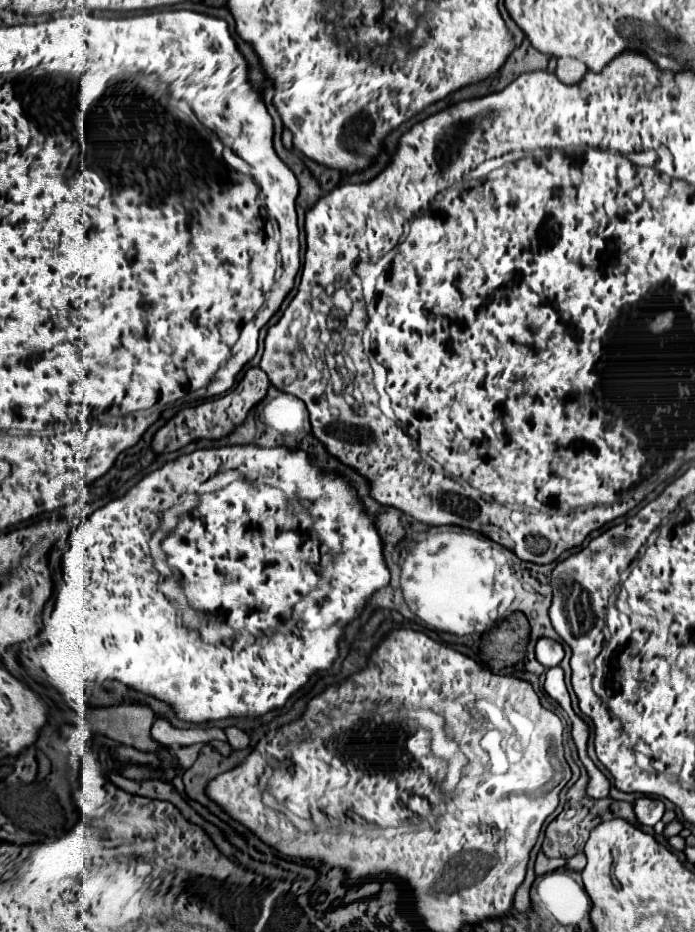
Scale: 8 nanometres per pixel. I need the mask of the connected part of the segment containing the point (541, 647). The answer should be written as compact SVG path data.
M540 638L536 644L536 660L544 666L544 668L554 668L562 662L564 658L564 648L560 642L552 640L552 638Z

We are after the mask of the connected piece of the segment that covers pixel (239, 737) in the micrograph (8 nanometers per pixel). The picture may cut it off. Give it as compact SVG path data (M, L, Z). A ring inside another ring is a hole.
M224 728L226 732L226 738L228 738L228 744L234 748L234 750L240 750L240 748L246 748L248 746L248 736L244 732L240 732L238 728Z

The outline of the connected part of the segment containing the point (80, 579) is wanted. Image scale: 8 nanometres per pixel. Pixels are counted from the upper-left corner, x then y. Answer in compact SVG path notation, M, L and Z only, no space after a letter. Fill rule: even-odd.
M226 446L226 448L210 448L210 450L196 450L196 452L192 452L192 454L188 454L188 456L180 456L180 458L178 458L178 460L174 460L174 462L170 462L170 464L166 464L166 466L164 466L164 468L160 468L160 470L156 470L156 472L154 472L154 474L148 474L148 476L146 476L146 478L142 478L142 480L140 480L140 482L138 482L138 484L136 484L136 486L134 486L134 488L131 488L131 489L129 489L129 490L128 490L128 494L126 494L126 496L124 496L124 498L120 498L120 500L116 500L116 502L108 502L108 504L106 504L106 506L104 506L104 508L100 508L100 510L96 510L96 512L94 512L94 514L92 514L92 516L90 516L90 518L88 518L88 520L86 520L86 524L82 524L82 526L78 526L78 530L76 530L76 532L74 532L74 534L72 534L72 538L70 538L70 550L68 550L68 552L66 552L66 554L64 554L64 558L62 558L62 578L64 578L64 582L66 582L66 584L60 584L60 586L58 586L58 590L56 590L56 608L54 608L54 612L52 612L52 616L50 616L50 620L46 620L46 622L44 622L44 626L46 626L46 628L44 628L44 640L46 640L46 642L44 642L44 646L40 646L40 648L38 648L38 654L40 654L40 658L42 658L42 666L44 666L44 670L46 670L46 672L48 672L48 678L52 678L52 682L54 682L54 684L56 684L56 686L58 686L58 688L60 688L60 690L62 690L62 692L82 692L82 694L88 694L88 692L90 692L90 690L92 690L92 686L94 686L94 684L96 684L96 682L98 682L98 684L100 684L100 682L104 682L104 680L120 680L120 682L122 682L122 684L126 684L126 686L130 686L130 688L134 688L134 690L140 690L140 692L144 692L144 694L152 694L152 696L156 696L156 698L160 698L160 700L164 700L164 702L168 702L168 704L170 704L170 706L172 706L172 708L174 708L174 710L176 710L176 714L178 714L178 716L180 716L180 718L182 718L182 720L188 720L188 722L206 722L206 720L220 720L220 718L228 718L228 716L260 716L260 714L266 714L266 712L270 712L270 710L274 710L274 708L280 708L280 706L284 706L284 702L286 702L286 700L288 700L288 698L290 698L290 696L292 696L292 694L294 694L294 692L296 692L296 690L298 690L298 688L300 688L300 686L302 686L302 684L306 684L306 682L308 682L308 676L310 676L310 674L314 674L314 672L316 672L316 670L322 670L322 668L330 668L330 664L332 664L332 662L334 662L334 660L336 660L336 656L338 656L338 648L336 648L336 642L338 642L338 638L340 638L340 634L342 634L342 626L344 626L344 624L346 624L346 622L348 622L348 620L350 620L350 618L354 618L354 616L356 616L356 614L358 614L358 612L360 612L360 608L362 608L362 606L364 606L364 604L366 604L366 602L368 602L368 598L370 598L370 596L372 596L372 594L374 594L374 592L376 592L376 590L378 590L378 588L382 588L382 586L386 586L386 584L388 584L388 578L390 578L390 572L388 572L388 568L386 568L386 564L384 564L384 562L382 562L382 540L380 540L380 536L378 536L378 532L376 532L376 530L374 530L374 526L372 526L372 524L374 524L374 522L372 522L372 516L368 516L368 514L366 514L366 512L364 512L364 508L362 508L362 504L360 504L360 500L358 500L358 498L356 498L356 492L354 492L354 488L350 488L350 484L348 484L348 482L346 482L346 480L344 480L344 478L340 478L340 476L336 476L336 474L320 474L320 470L316 470L316 468L312 468L312 466L310 466L310 464L308 464L308 454L306 454L306 452L288 452L288 450L286 450L286 448L254 448L254 446ZM166 484L170 484L170 494L164 494L164 492L162 492L162 490L166 490ZM212 492L215 492L215 493L213 493L213 498L210 498L210 503L208 503L208 494L207 494L207 493L212 493ZM298 502L302 502L302 505L303 505L303 506L304 506L304 507L305 507L305 508L307 508L307 509L308 509L308 511L309 511L309 512L310 512L310 514L311 514L311 515L312 515L312 516L313 516L313 517L314 517L314 518L315 518L315 519L316 519L316 522L315 522L315 524L314 524L314 522L312 522L312 518L310 518L310 516L308 516L308 512L304 512L304 508L302 508L302 506L300 506L300 504L298 504ZM172 506L175 506L175 507L177 507L177 508L176 508L176 510L175 510L175 512L176 512L176 513L177 513L177 514L178 514L178 516L177 516L177 519L175 519L175 526L172 526L172 528L174 528L174 529L175 529L175 528L176 528L176 527L177 527L177 524L178 524L178 521L179 521L179 517L180 517L180 516L181 516L181 515L184 515L184 514L188 514L188 516L194 516L194 518L182 518L182 522L180 522L180 524L178 524L178 528L176 528L176 530L174 530L174 532L172 532L172 533L170 533L170 536L169 536L169 537L167 537L167 538L166 538L166 539L165 539L165 540L164 540L164 541L163 541L163 543L162 543L162 549L163 549L163 550L164 550L164 552L165 552L165 553L166 553L166 554L167 554L167 556L168 556L168 563L169 563L169 565L171 565L171 566L175 566L175 567L176 567L176 569L177 569L177 570L178 570L178 572L180 572L180 582L182 582L182 588L184 588L184 592L186 592L186 596L188 596L188 604L187 604L187 608L188 608L188 609L186 609L186 610L189 610L189 608L191 608L191 609L192 609L192 610L206 610L206 612L210 612L210 614L212 614L212 616L216 616L216 618L220 618L220 622L226 622L226 624L230 624L230 626L234 626L234 628L244 628L244 630L248 630L248 632L252 632L252 634L248 634L248 640L246 640L246 638L244 638L244 636L242 636L242 634L238 634L238 638L236 638L236 640L228 640L228 638L226 638L226 640L216 640L216 642L206 642L206 640L204 640L204 638L202 638L202 636L200 636L200 632L198 632L198 630L192 630L192 628L186 628L186 626L184 626L184 622L182 622L182 619L183 619L183 615L182 615L182 614L180 614L180 611L181 611L181 609L183 609L183 608L181 608L181 606L184 606L184 605L185 605L185 597L171 597L171 596L172 596L172 595L165 595L165 596L164 596L164 594L162 594L162 592L160 592L160 590L158 590L158 584L160 584L160 582L162 582L162 576L160 576L160 574L158 574L158 572L156 572L156 570L154 570L154 560L152 560L152 556L150 556L150 548L148 548L148 540L150 540L150 536L152 536L152 534L154 534L154 532L156 532L156 530L158 530L158 526L160 526L160 518L162 518L162 512L164 512L164 510L170 510L170 508L172 508ZM315 530L316 530L316 535L317 535L317 538L318 538L318 540L319 540L319 542L321 542L321 543L322 543L322 542L323 542L323 543L324 543L324 542L331 542L331 541L341 541L341 547L342 547L342 549L341 549L341 551L340 551L340 552L339 552L339 553L338 553L338 554L336 554L336 555L335 555L335 556L334 556L334 557L333 557L333 560L332 560L332 566L334 566L334 571L333 571L333 574L332 574L332 578L331 578L331 580L330 580L330 592L329 592L329 594L328 594L328 595L327 595L327 597L326 597L326 599L325 599L325 600L323 600L323 601L322 601L322 602L320 602L320 605L319 605L319 607L316 607L316 605L315 605L315 604L314 604L314 603L313 603L313 605L312 605L312 604L311 604L311 599L303 599L303 600L302 600L302 601L300 601L300 602L299 602L299 603L298 603L298 604L297 604L297 605L296 605L296 606L295 606L295 607L293 607L293 610L292 610L292 606L294 606L294 604L296 604L296 602L298 602L298 600L300 600L300 598L302 598L302 596L304 596L304 594L308 594L308 592L310 592L310 590L312 590L312 588L314 588L314 586L316 586L316 580L318 580L318 576L316 576L316 568L318 568L318 562L320 562L320 544L318 544L318 540L316 540L316 536L314 536L314 532L313 532L313 531L315 531ZM300 606L301 606L301 607L302 607L302 608L303 608L303 611L304 611L304 608L305 608L305 613L304 613L304 619L300 619L300 617L302 617L302 616L301 616L301 614L299 614L299 612L298 612L298 608L299 608L299 609L300 609Z

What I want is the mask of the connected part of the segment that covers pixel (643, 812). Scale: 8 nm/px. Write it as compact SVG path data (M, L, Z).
M640 796L634 802L634 812L640 824L648 826L648 822L656 822L656 814L664 814L664 802L658 798L648 798L648 796Z

